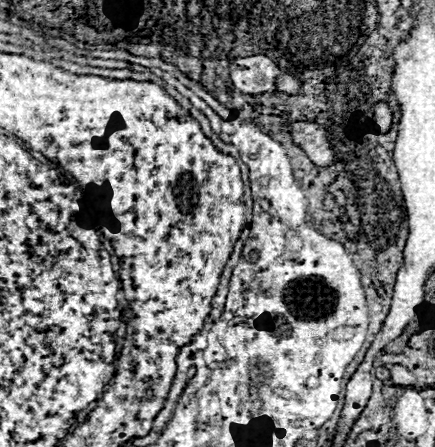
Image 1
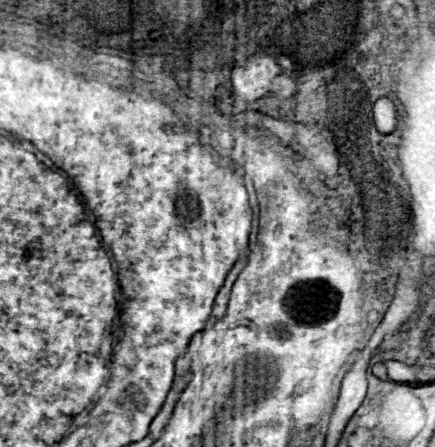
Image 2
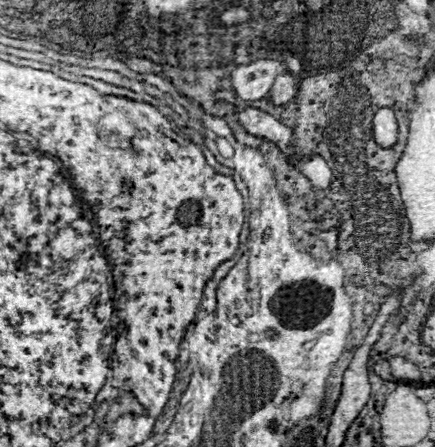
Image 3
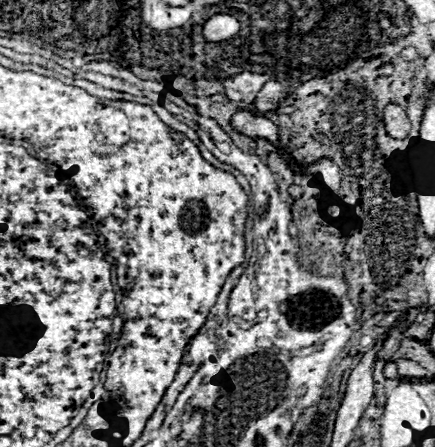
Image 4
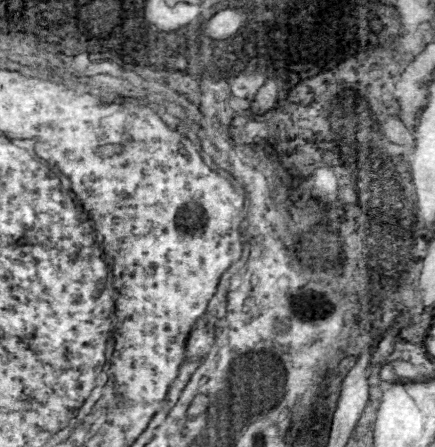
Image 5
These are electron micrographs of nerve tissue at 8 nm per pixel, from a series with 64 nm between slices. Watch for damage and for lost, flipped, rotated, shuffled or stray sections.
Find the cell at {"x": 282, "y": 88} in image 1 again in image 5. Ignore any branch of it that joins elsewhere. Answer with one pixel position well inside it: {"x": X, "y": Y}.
{"x": 264, "y": 101}

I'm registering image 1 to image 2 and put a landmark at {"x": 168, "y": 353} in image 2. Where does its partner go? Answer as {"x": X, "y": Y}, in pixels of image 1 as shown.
{"x": 170, "y": 351}

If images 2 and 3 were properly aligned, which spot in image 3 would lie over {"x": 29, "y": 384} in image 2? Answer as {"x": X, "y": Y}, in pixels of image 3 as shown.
{"x": 35, "y": 383}

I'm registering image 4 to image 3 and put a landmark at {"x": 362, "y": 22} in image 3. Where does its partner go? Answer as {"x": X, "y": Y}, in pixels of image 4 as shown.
{"x": 362, "y": 25}

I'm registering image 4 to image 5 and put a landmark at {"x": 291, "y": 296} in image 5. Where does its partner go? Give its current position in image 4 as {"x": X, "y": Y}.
{"x": 291, "y": 303}

